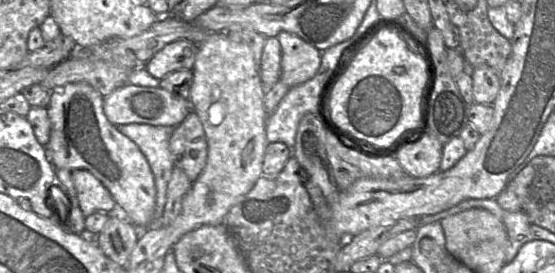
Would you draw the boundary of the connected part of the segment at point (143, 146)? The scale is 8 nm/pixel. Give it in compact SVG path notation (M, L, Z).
M130 123L117 125L117 129L139 147L151 168L156 187L156 202L153 222L149 227L160 224L174 168L169 142L175 127Z

